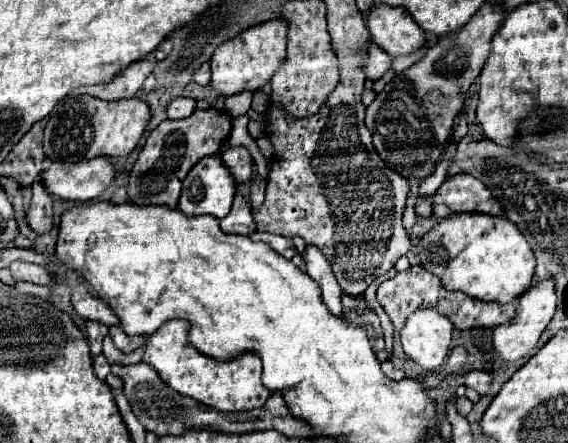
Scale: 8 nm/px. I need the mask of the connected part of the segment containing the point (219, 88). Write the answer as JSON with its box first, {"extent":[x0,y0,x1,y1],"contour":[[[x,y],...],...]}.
{"extent":[211,18,287,96],"contour":[[[281,18],[261,22],[257,26],[251,26],[249,30],[243,30],[237,34],[237,38],[231,38],[217,46],[217,50],[211,56],[211,88],[219,96],[231,96],[241,90],[259,90],[265,86],[279,64],[285,58],[285,46],[287,46],[287,28]]]}

